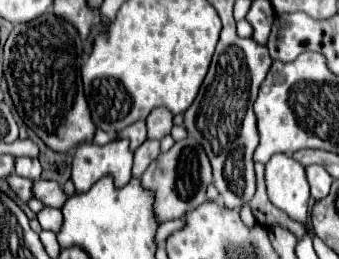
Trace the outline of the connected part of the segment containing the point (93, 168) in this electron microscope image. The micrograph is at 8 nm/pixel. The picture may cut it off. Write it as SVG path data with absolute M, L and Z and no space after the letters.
M116 140L106 146L80 144L72 162L72 180L76 184L76 192L86 192L86 188L92 188L92 184L106 174L114 176L116 186L126 186L132 180L134 162L134 152L130 152L128 144L128 140Z

